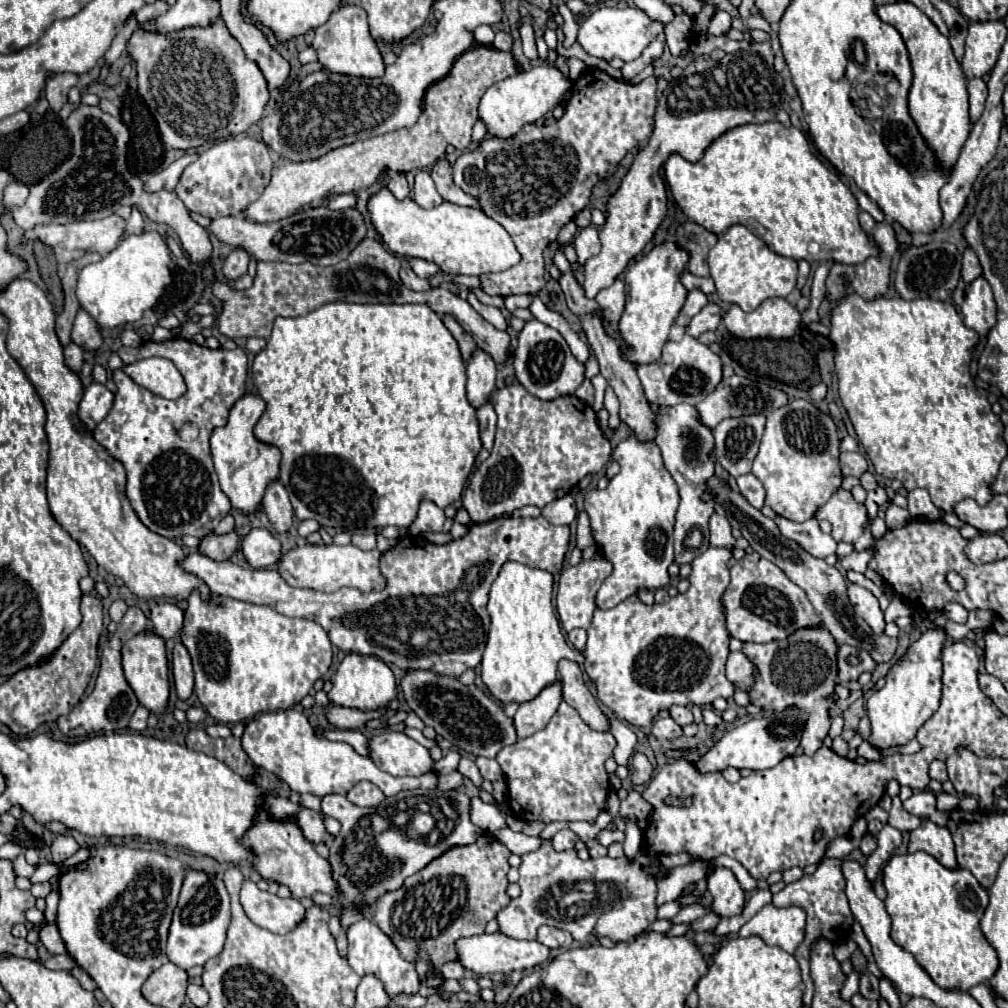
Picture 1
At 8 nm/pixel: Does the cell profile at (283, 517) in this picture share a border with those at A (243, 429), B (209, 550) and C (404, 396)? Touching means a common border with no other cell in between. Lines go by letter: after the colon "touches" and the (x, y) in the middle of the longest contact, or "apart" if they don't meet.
A: touches (265, 491)
B: apart
C: touches (288, 497)

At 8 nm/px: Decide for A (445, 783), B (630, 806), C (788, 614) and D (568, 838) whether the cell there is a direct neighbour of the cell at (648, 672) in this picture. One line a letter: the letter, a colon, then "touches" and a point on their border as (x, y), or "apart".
A: apart
B: apart
C: touches (723, 606)
D: apart

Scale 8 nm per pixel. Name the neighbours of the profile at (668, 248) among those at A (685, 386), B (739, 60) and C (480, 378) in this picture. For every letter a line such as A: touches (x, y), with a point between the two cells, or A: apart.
A: touches (656, 360)
B: touches (630, 262)
C: apart

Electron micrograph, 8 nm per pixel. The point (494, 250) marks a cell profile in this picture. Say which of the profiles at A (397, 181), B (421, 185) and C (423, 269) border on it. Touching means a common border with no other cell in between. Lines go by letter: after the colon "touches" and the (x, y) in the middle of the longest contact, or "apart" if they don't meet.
A: touches (394, 195)
B: touches (425, 207)
C: touches (427, 259)

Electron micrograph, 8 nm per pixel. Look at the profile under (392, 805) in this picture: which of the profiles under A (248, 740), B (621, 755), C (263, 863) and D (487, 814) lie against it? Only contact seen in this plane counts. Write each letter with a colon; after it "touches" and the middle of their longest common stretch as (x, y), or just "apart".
A: touches (410, 789)
B: apart
C: touches (334, 878)
D: touches (469, 817)

